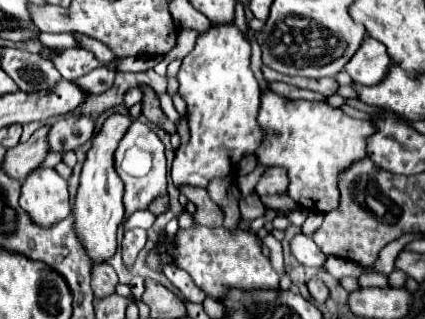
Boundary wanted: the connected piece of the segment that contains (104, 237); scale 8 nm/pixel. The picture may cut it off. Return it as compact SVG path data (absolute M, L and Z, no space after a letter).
M114 113L106 119L104 127L94 137L92 149L88 151L88 157L80 175L80 185L78 185L78 193L72 207L72 213L74 213L72 229L76 231L76 237L80 239L80 245L86 249L86 255L92 265L106 263L116 253L116 247L118 247L116 231L124 217L124 203L122 203L124 183L114 169L114 151L120 139L124 137L126 129L130 127L130 123L132 121L122 113Z

